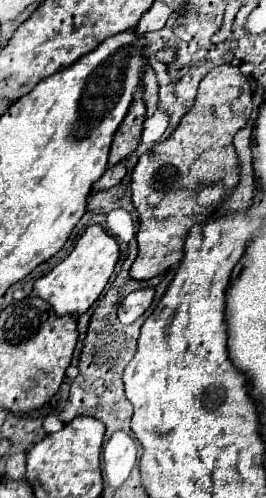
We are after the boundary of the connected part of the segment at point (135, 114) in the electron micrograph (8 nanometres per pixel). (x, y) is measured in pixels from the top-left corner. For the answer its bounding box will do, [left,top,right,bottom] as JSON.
[109,97,145,165]

